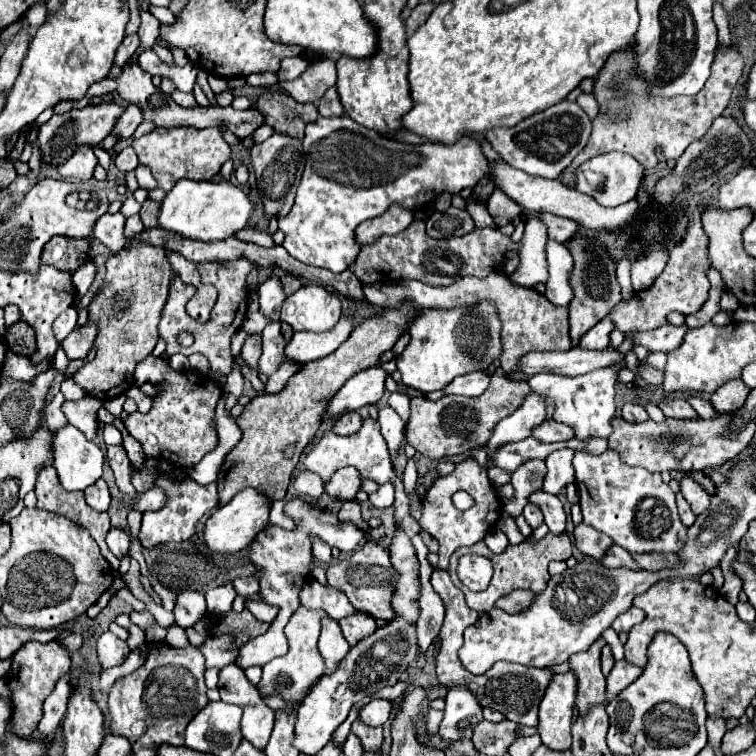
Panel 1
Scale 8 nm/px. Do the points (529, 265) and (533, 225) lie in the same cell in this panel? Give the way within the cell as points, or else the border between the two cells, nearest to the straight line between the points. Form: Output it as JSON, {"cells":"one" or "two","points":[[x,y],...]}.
{"cells":"one","points":[[529,245]]}

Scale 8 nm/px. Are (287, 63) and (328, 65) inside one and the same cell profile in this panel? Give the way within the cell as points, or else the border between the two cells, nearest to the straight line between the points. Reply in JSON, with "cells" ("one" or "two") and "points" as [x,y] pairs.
{"cells":"two","points":[[279,81],[295,80],[296,78],[298,78],[298,76],[301,76],[306,71],[306,68],[309,66],[309,63]]}

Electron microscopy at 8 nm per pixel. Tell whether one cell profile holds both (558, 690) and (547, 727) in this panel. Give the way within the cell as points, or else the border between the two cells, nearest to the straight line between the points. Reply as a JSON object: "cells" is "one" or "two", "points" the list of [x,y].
{"cells":"one","points":[[557,711]]}

